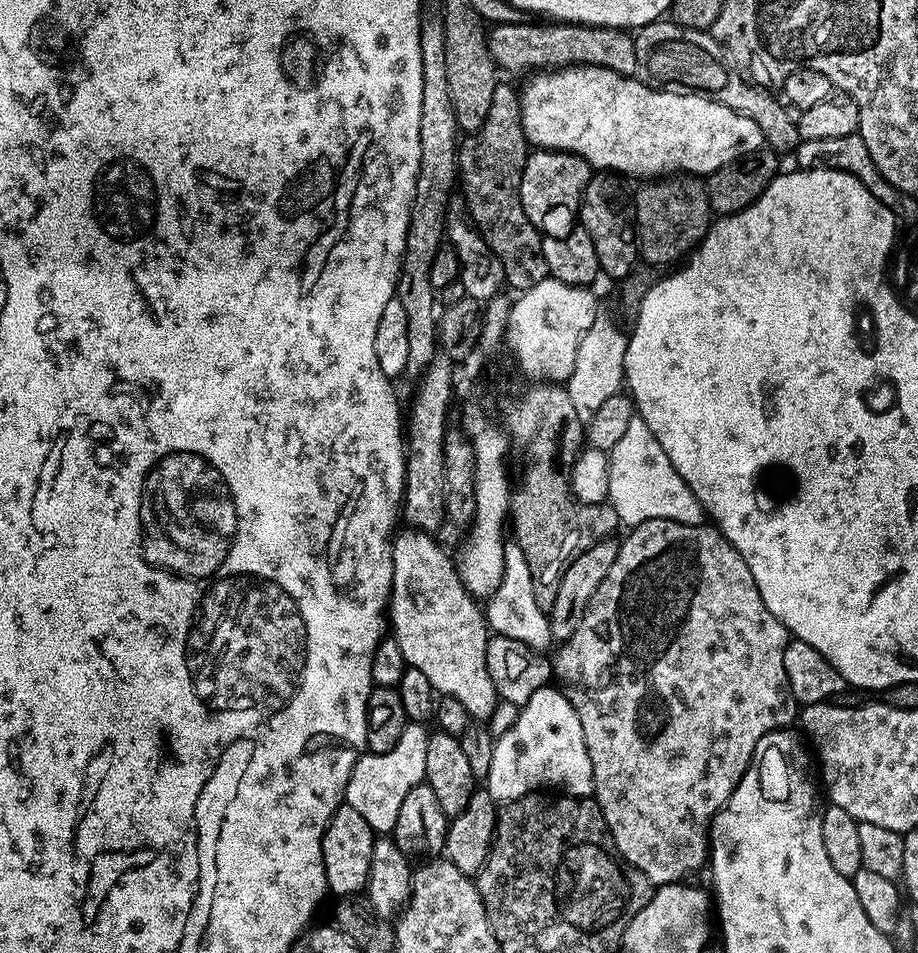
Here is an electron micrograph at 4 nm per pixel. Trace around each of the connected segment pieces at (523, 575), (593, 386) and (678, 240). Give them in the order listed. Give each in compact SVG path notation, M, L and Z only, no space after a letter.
M514 542L504 545L502 582L498 582L494 594L487 597L486 619L489 629L495 635L514 638L514 642L522 642L537 650L548 650L548 647L549 649L553 647L549 613L544 612L534 598L534 578L530 578L530 566L526 566L526 554L522 554L522 550Z
M598 318L586 330L578 346L578 354L574 358L574 370L566 381L566 387L570 394L570 402L574 402L574 410L578 410L581 420L587 422L592 417L594 410L606 402L606 398L617 395L624 384L624 359L626 358L626 346L628 336L620 333L616 324L604 318Z
M673 174L641 184L636 192L636 216L634 212L639 259L653 266L675 265L679 256L687 257L708 233L714 213L708 205L705 181L691 174Z

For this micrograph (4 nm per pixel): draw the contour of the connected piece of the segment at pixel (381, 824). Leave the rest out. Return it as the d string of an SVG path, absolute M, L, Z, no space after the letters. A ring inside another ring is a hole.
M408 722L392 750L386 753L363 753L356 760L347 783L345 803L366 818L378 834L390 834L397 822L402 801L414 786L425 781L429 729L423 723ZM427 729L427 730L426 730Z

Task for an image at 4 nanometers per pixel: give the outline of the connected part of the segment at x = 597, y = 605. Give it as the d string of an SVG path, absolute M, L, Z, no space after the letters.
M654 518L633 527L625 540L619 541L617 557L610 566L609 573L602 579L597 592L589 600L577 629L555 649L554 676L564 696L574 706L578 722L582 722L582 734L586 738L586 750L590 754L590 766L594 786L592 787L596 804L602 810L608 824L608 833L616 843L622 859L642 870L654 886L679 884L695 868L705 867L710 856L710 833L712 820L724 809L736 783L748 768L758 742L767 732L778 732L789 727L797 719L798 705L786 678L784 651L790 639L788 629L766 610L762 594L750 574L750 566L734 550L719 528L707 523L684 525L682 522L666 518Z

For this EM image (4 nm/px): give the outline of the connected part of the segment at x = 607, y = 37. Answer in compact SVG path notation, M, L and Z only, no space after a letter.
M521 22L518 24L498 24L487 33L488 53L492 61L496 63L497 69L508 72L528 72L533 70L556 70L561 66L574 64L593 64L599 68L610 70L631 76L637 71L636 66L636 42L635 39L623 28L590 28L587 24L574 24L556 22L552 28L539 28L536 24Z

